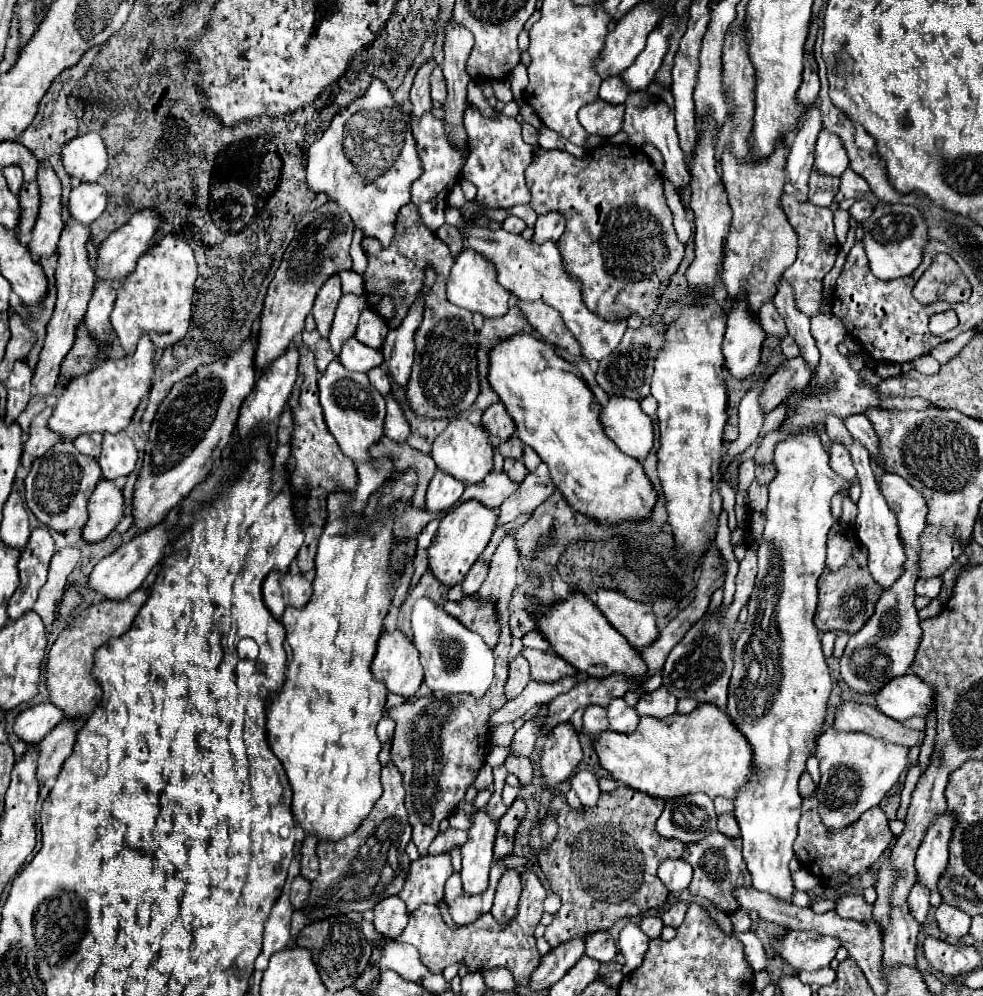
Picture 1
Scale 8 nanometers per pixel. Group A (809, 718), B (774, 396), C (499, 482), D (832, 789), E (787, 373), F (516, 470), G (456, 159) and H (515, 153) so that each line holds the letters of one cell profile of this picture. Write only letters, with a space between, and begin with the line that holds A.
A
B E
C
D
F
G
H

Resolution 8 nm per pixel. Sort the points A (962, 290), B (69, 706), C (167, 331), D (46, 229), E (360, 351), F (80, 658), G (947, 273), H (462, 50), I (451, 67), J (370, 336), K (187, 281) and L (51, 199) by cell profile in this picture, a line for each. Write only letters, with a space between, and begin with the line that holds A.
A G
B F
C K
D L
E
H I
J

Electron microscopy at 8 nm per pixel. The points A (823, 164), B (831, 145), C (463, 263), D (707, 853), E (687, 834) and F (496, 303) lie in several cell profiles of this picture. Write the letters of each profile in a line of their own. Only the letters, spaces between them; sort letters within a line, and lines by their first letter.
A B
C F
D
E

